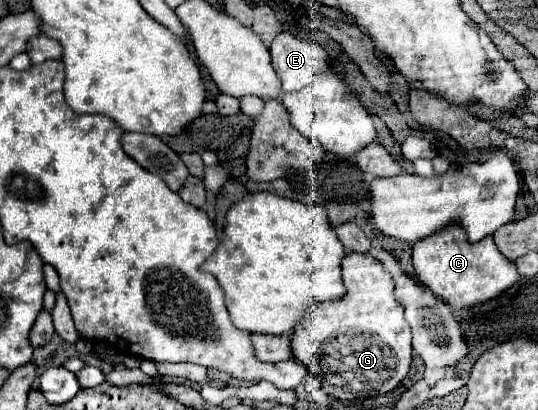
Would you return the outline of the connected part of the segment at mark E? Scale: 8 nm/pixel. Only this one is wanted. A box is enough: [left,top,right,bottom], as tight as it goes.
[269,32,329,94]

